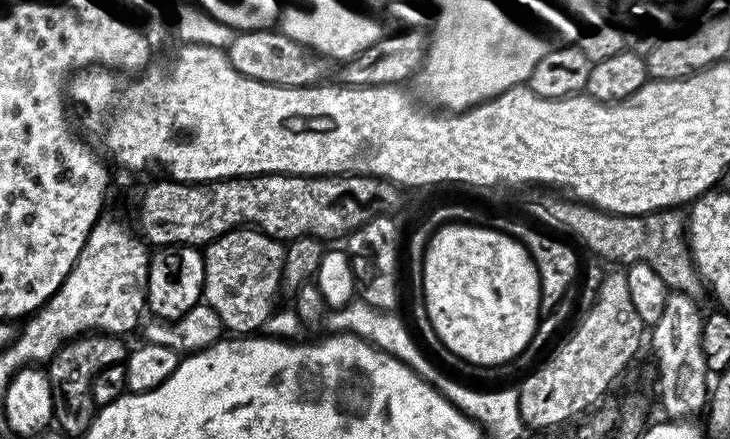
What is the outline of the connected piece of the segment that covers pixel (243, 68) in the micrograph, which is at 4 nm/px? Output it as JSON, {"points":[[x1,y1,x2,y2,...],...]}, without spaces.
{"points":[[279,30,263,32,242,32,232,37,232,43,226,49,230,66,244,74,246,78,254,78,258,82,266,82,270,86,283,88,311,88,325,83,334,67,329,57,307,48,304,44,294,42]]}

